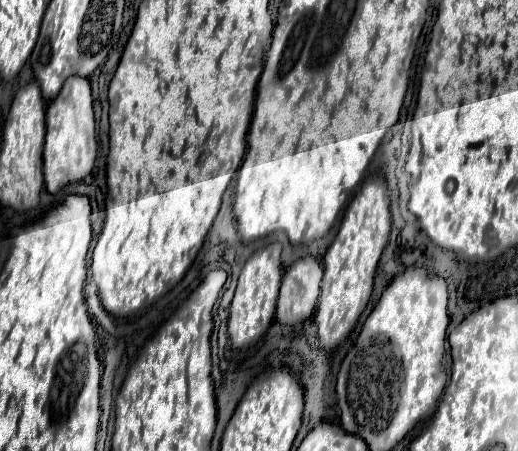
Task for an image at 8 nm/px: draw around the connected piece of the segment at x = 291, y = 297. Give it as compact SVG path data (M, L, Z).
M316 257L298 259L282 279L276 319L284 325L298 325L306 321L314 309L320 295L322 263Z

